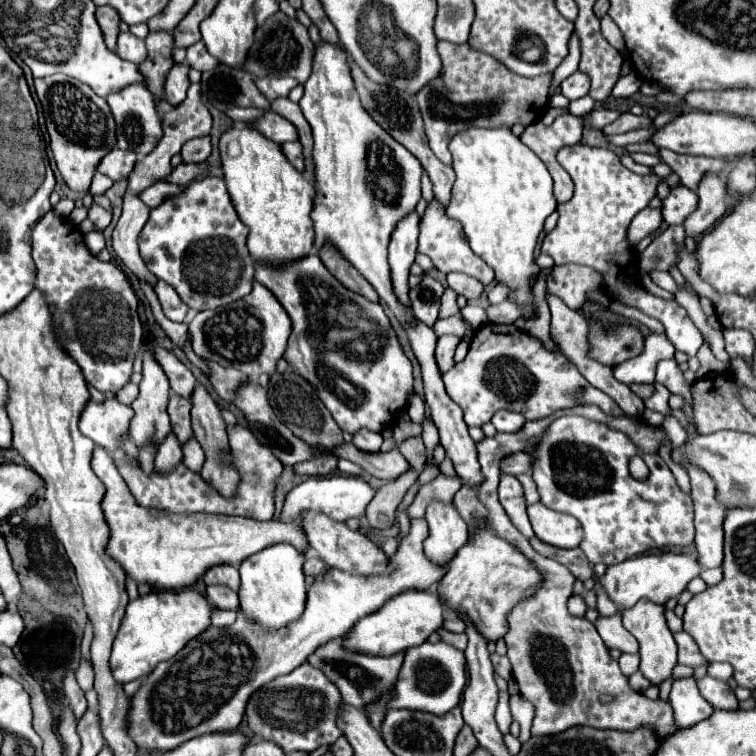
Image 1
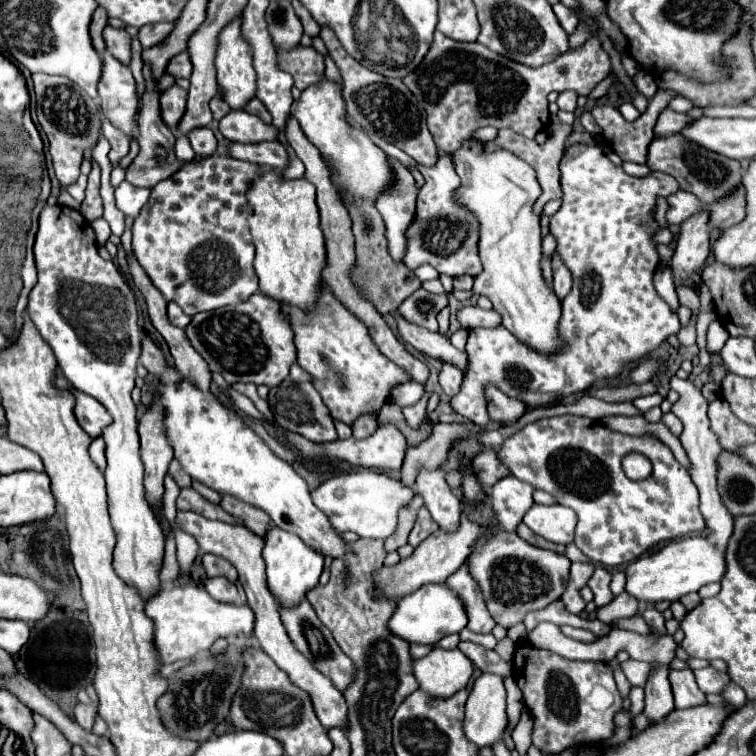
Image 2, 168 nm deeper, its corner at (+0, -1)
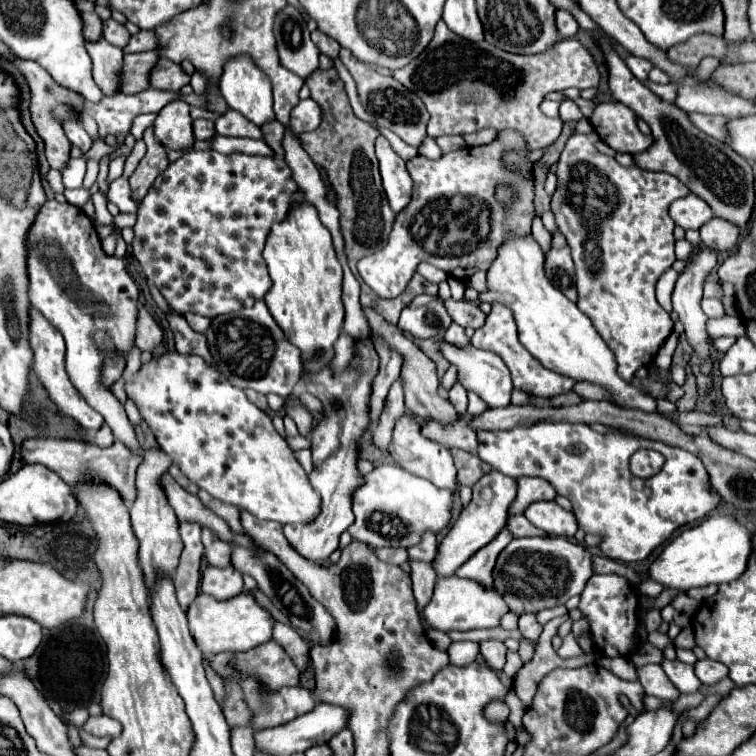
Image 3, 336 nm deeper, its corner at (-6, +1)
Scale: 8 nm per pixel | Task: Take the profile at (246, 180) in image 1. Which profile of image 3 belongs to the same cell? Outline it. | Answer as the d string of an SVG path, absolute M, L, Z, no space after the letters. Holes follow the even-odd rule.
M292 202L288 216L282 222L272 224L272 230L266 238L266 246L264 246L262 256L268 264L268 274L270 274L270 280L272 280L272 286L264 296L264 302L266 302L272 318L284 330L286 338L302 350L304 372L326 368L328 362L332 360L332 350L334 350L332 346L340 336L340 328L342 328L342 320L344 320L344 306L342 306L342 300L340 300L342 266L336 258L336 252L334 252L334 246L332 246L332 236L330 236L328 228L320 222L318 210L314 208L314 204Z

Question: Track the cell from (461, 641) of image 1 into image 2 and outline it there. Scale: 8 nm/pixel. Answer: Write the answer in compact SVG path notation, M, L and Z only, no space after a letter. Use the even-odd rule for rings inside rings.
M460 642L458 648L482 670L482 672L492 672L502 678L512 676L512 666L504 662L494 650L486 650L474 642Z

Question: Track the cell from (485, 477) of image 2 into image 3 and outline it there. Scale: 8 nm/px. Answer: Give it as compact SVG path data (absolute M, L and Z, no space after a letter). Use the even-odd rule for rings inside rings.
M452 448L450 452L452 452L456 468L458 468L458 484L474 486L484 474L488 474L492 470L492 466L482 462L478 458L478 454L470 454L460 448Z

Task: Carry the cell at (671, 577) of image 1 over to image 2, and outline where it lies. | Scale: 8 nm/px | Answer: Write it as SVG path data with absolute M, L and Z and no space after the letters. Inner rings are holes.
M686 536L678 542L666 544L660 552L642 556L634 560L626 570L626 592L638 598L640 602L660 602L660 600L678 600L684 594L698 592L710 582L720 582L726 572L724 550L718 550L716 544L706 536Z

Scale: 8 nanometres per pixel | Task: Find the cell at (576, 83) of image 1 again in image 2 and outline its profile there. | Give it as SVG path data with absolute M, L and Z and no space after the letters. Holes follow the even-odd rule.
M572 90L562 92L562 94L558 96L558 106L560 106L560 110L574 112L574 110L576 110L576 98L578 98L578 94L572 92Z

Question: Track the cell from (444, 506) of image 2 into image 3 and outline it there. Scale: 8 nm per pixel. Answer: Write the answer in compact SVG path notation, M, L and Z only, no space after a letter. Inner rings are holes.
M404 414L396 422L392 444L388 446L388 452L410 474L420 476L420 478L428 478L438 488L446 488L446 490L452 490L452 492L458 488L458 484L456 484L456 466L454 466L450 450L440 446L440 444L436 444L436 442L432 442L432 440L428 440L428 438L424 438L420 434L420 426L408 414Z

